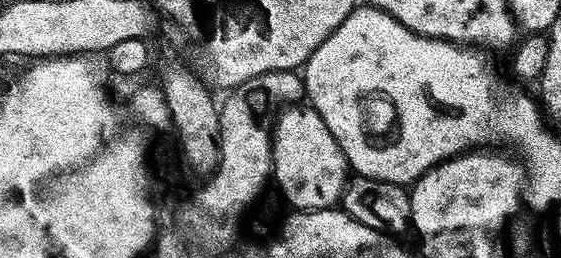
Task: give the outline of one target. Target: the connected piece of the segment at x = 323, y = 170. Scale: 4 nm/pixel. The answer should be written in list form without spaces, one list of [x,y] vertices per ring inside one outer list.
[[[287,106],[282,109],[279,122],[273,126],[273,178],[278,184],[283,196],[295,210],[308,212],[309,210],[321,210],[322,208],[334,208],[342,201],[349,183],[349,165],[347,155],[341,150],[337,138],[325,126],[321,114],[310,106]]]

